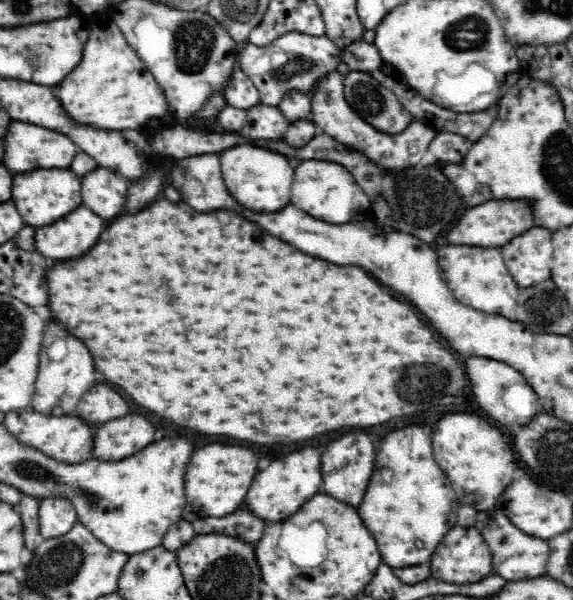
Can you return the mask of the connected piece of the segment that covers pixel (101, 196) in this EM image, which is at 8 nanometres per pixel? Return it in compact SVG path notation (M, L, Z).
M98 168L82 178L82 200L102 218L112 218L124 210L128 180L108 168Z

